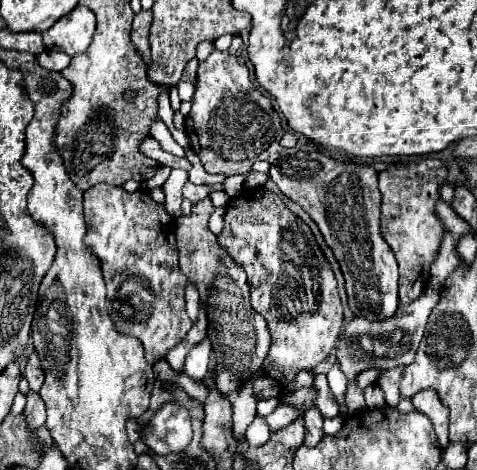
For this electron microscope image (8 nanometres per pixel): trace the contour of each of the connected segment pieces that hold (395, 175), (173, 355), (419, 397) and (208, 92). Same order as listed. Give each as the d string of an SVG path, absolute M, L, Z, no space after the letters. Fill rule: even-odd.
M420 157L406 163L398 163L390 169L380 171L380 193L382 193L382 217L380 231L384 241L390 245L398 261L400 271L400 305L408 305L420 297L424 287L424 271L438 253L444 229L440 219L434 215L434 203L438 201L438 187L446 177L446 169L432 157Z
M180 341L174 349L170 349L170 351L166 353L166 361L168 361L168 365L170 365L174 371L180 371L182 365L184 365L184 357L186 357L186 353L188 353L190 349L192 349L190 343Z
M432 389L416 393L416 397L412 397L412 403L420 413L424 413L432 421L434 431L440 441L440 447L444 449L450 443L448 441L448 407L444 407L440 403L438 395Z
M214 49L210 57L198 65L192 111L186 117L186 135L204 169L208 173L224 173L226 177L248 173L260 159L274 163L278 157L290 153L290 149L280 147L284 127L270 99L252 85L248 67L240 65L228 51ZM230 65L236 67L236 73L230 71Z

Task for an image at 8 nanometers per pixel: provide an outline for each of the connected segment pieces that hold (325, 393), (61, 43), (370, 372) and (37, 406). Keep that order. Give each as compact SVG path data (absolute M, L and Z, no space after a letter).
M316 375L314 377L314 389L316 389L316 397L314 397L312 405L316 409L320 409L320 413L324 413L324 417L338 415L338 403L334 401L334 397L332 397L332 393L328 389L326 375Z
M76 7L58 19L48 31L42 33L48 51L64 51L66 55L86 53L96 29L94 13L86 7Z
M366 369L364 373L360 373L360 375L356 377L356 385L358 385L360 389L372 385L374 381L378 381L378 377L380 377L382 371L384 371L384 369Z
M30 391L26 395L24 415L26 415L26 427L28 427L28 431L36 431L36 429L40 429L44 425L44 421L46 421L46 405L40 399L38 393Z

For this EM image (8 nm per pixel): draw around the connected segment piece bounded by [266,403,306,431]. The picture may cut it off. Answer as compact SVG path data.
M278 405L274 409L274 413L270 413L266 417L268 425L270 425L270 431L278 431L282 427L286 427L288 423L292 423L296 417L300 417L302 413L306 411L306 407L294 407L294 405Z

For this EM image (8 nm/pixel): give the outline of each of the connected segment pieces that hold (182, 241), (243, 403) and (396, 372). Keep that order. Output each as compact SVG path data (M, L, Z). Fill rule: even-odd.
M206 197L192 205L190 215L176 219L176 245L180 255L182 273L194 283L200 295L206 297L208 311L208 337L216 359L216 385L222 393L234 393L248 377L246 369L260 369L270 347L270 333L266 321L252 313L250 291L246 273L230 259L230 255L216 243L216 237L208 229L208 217L214 213L212 201Z
M246 381L238 393L232 395L234 405L234 435L244 437L248 425L256 417L256 399L252 399L252 381Z
M392 369L392 371L382 373L382 377L378 381L380 389L384 391L386 405L390 405L390 407L396 407L400 401L400 377L402 377L402 369Z

